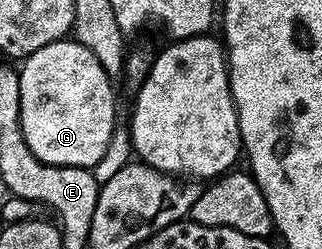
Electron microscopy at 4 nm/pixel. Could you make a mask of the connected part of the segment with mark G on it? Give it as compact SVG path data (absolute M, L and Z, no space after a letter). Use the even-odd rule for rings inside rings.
M67 38L65 40L57 40L48 46L40 46L40 50L36 50L31 56L27 56L21 61L19 76L20 88L20 110L19 122L22 124L23 138L26 139L28 146L31 148L32 154L46 164L55 164L64 167L84 167L91 169L104 157L104 152L108 150L109 140L113 136L116 125L114 118L114 88L112 79L105 72L104 67L97 61L96 55L92 51L86 49L78 40Z

